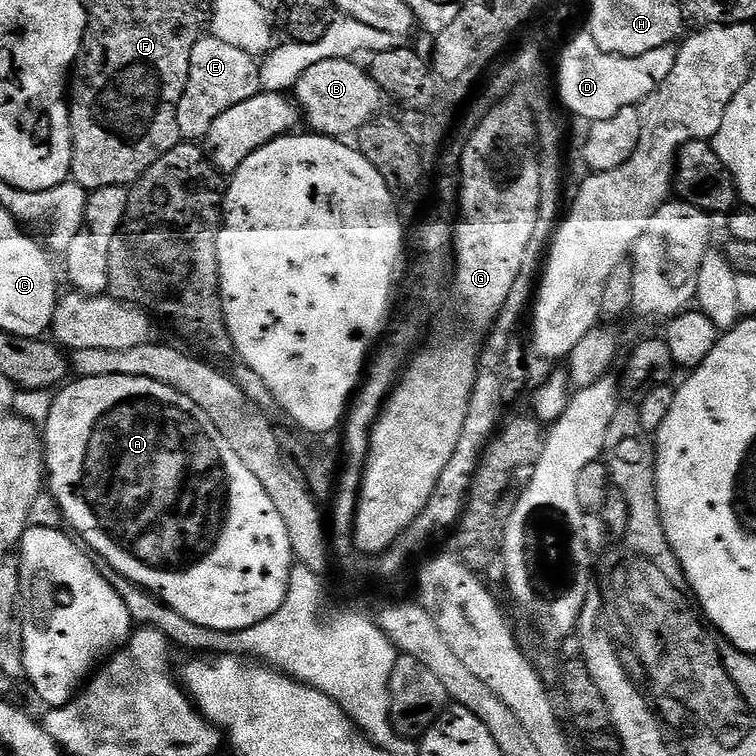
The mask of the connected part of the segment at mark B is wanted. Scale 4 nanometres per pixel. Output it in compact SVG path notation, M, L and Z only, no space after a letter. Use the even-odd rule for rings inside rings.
M330 58L318 62L298 78L294 100L303 123L305 120L315 135L348 138L351 132L352 135L359 133L365 124L381 115L386 93L376 85L372 75L365 69L363 72L356 63L355 59Z

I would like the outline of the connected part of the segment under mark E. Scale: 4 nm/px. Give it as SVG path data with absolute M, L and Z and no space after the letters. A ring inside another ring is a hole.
M201 35L192 47L190 74L176 107L181 137L188 142L203 141L210 126L214 126L215 120L222 118L230 106L238 106L238 102L244 102L259 91L260 65L257 57L246 54L246 50L238 50L238 46L229 46L217 36Z

